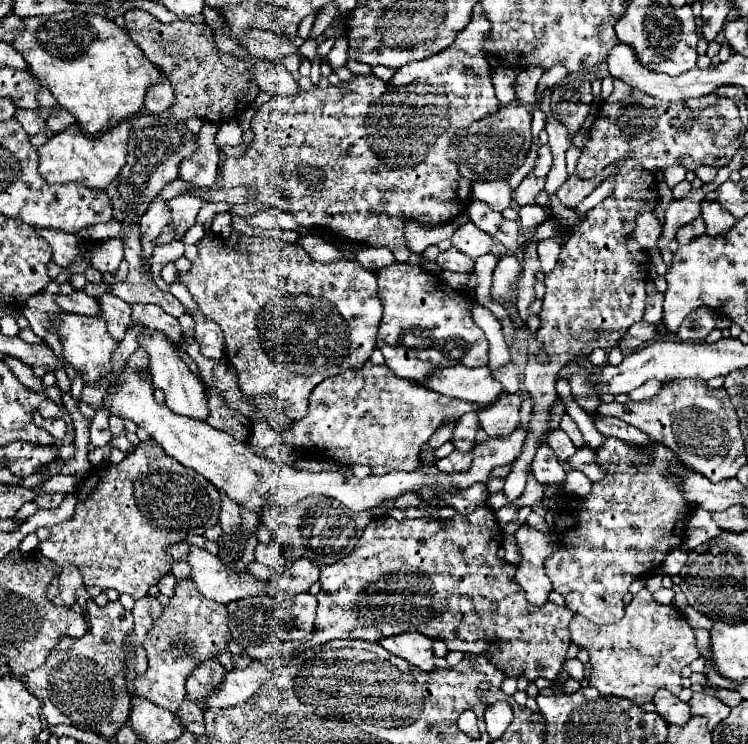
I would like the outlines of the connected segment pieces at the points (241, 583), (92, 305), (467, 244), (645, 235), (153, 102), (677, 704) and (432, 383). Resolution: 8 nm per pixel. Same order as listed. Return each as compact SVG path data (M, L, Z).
M189 546L187 564L191 566L191 580L199 592L221 604L229 604L247 596L263 596L269 582L257 580L253 574L235 574L221 560L203 548Z
M73 292L71 296L61 296L57 294L57 304L61 306L63 312L73 312L81 316L99 316L99 300L85 294L85 292Z
M467 222L451 236L451 244L459 252L467 254L469 258L477 258L477 256L483 256L491 250L493 238L487 232L477 230L477 226L473 222Z
M645 212L637 216L637 226L631 232L631 238L635 238L643 248L653 250L657 244L657 238L661 236L661 222L653 212Z
M161 72L159 84L153 84L153 88L149 88L149 94L145 96L145 108L149 114L161 114L169 110L171 102L173 102L173 88L165 78L165 72Z
M659 690L653 696L653 704L655 704L657 714L663 716L663 720L667 724L683 724L691 718L689 706L685 702L681 702L677 696L673 696L671 692L667 692L667 690Z
M455 364L449 368L441 368L429 376L421 386L451 398L461 398L477 404L493 404L503 396L501 384L493 380L487 366L467 368L463 364Z

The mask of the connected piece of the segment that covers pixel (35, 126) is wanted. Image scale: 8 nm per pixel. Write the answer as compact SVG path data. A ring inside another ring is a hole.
M17 109L16 116L17 121L30 136L43 133L45 121L40 116L40 110Z

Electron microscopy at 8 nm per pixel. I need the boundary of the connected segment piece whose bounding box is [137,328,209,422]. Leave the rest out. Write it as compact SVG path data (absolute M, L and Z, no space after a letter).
M145 328L139 336L137 336L139 344L149 352L151 356L151 380L155 386L159 386L163 392L165 392L165 404L175 412L175 414L181 414L181 416L187 416L191 420L201 420L205 422L207 416L209 416L209 406L207 406L207 400L205 400L205 386L203 382L199 380L199 376L195 376L187 364L175 354L175 348L173 344L165 338L163 332L159 330L149 330Z

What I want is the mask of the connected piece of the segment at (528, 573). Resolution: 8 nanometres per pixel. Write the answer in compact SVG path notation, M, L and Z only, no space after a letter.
M523 524L515 532L515 538L523 554L515 580L525 590L531 604L543 606L549 600L549 592L553 590L551 580L545 574L545 560L553 554L553 548L557 548L557 534L539 532Z

